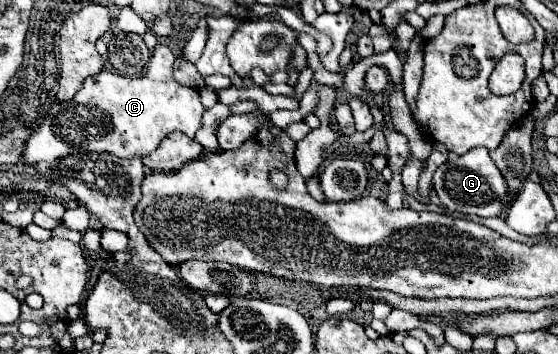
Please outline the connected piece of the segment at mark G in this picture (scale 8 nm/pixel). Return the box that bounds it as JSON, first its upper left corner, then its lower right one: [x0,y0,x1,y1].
[432,147,510,217]

